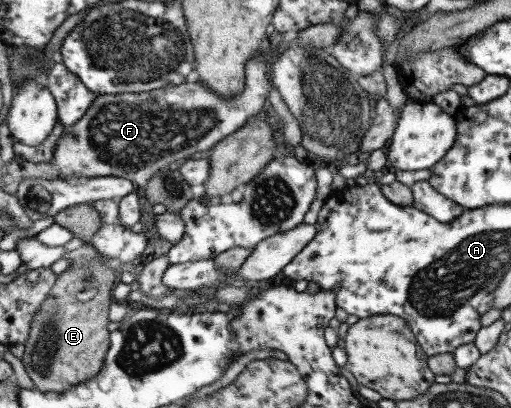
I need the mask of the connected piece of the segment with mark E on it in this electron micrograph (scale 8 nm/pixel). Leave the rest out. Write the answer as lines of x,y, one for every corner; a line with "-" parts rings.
83,256
72,258
72,267
57,276
48,298
33,318
21,358
38,390
66,392
98,374
109,349
109,334
113,327
109,306
114,300
112,290
118,283
112,267
94,259
88,262

